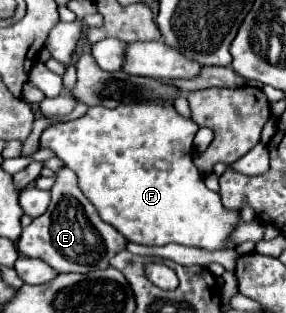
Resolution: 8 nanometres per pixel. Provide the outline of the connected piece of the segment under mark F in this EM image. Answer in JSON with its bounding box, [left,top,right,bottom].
[41,99,241,251]

